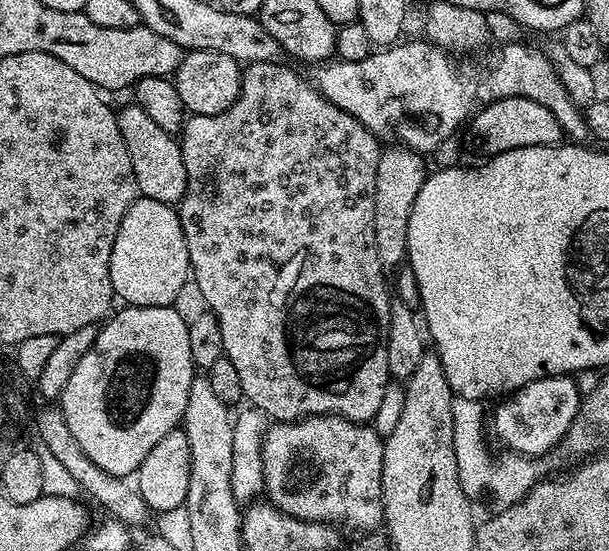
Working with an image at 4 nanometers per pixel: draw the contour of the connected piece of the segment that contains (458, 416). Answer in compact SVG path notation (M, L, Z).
M457 397L453 402L453 422L455 423L455 463L459 471L459 483L463 487L463 491L469 496L470 502L478 503L482 501L483 504L489 508L489 511L500 511L517 505L524 499L527 494L532 491L534 485L539 480L537 474L538 462L532 457L522 457L520 453L512 451L506 452L506 457L501 457L498 461L492 461L489 458L489 453L485 450L485 445L481 442L481 428L486 428L487 425L487 409L480 401L472 401L466 397Z

